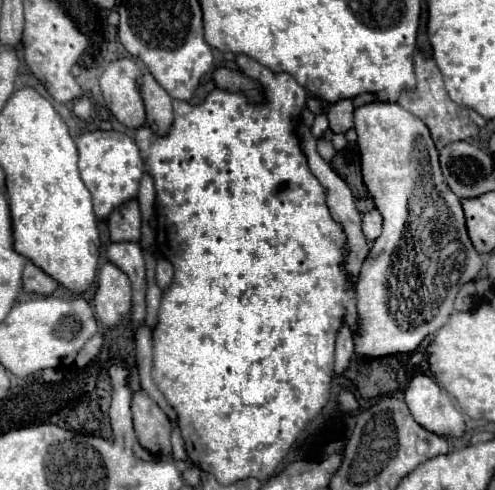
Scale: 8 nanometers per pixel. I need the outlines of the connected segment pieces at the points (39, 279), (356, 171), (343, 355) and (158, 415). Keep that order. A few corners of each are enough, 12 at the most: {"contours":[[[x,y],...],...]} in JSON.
{"contours":[[[31,261],[25,265],[23,291],[51,295],[59,283]],[[357,145],[331,159],[331,167],[351,187],[355,199],[367,197]],[[341,325],[335,345],[335,373],[341,375],[353,357],[353,339]],[[141,389],[133,393],[137,441],[171,453],[171,423]]]}

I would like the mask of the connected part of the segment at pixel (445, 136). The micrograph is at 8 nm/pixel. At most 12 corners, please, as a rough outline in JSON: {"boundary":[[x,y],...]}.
{"boundary":[[415,55],[415,91],[399,105],[423,119],[437,149],[479,127],[453,103],[433,59]]}

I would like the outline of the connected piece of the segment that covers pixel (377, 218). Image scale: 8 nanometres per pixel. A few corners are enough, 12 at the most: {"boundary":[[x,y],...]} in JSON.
{"boundary":[[377,209],[361,217],[363,235],[375,241],[381,235],[383,217]]}

